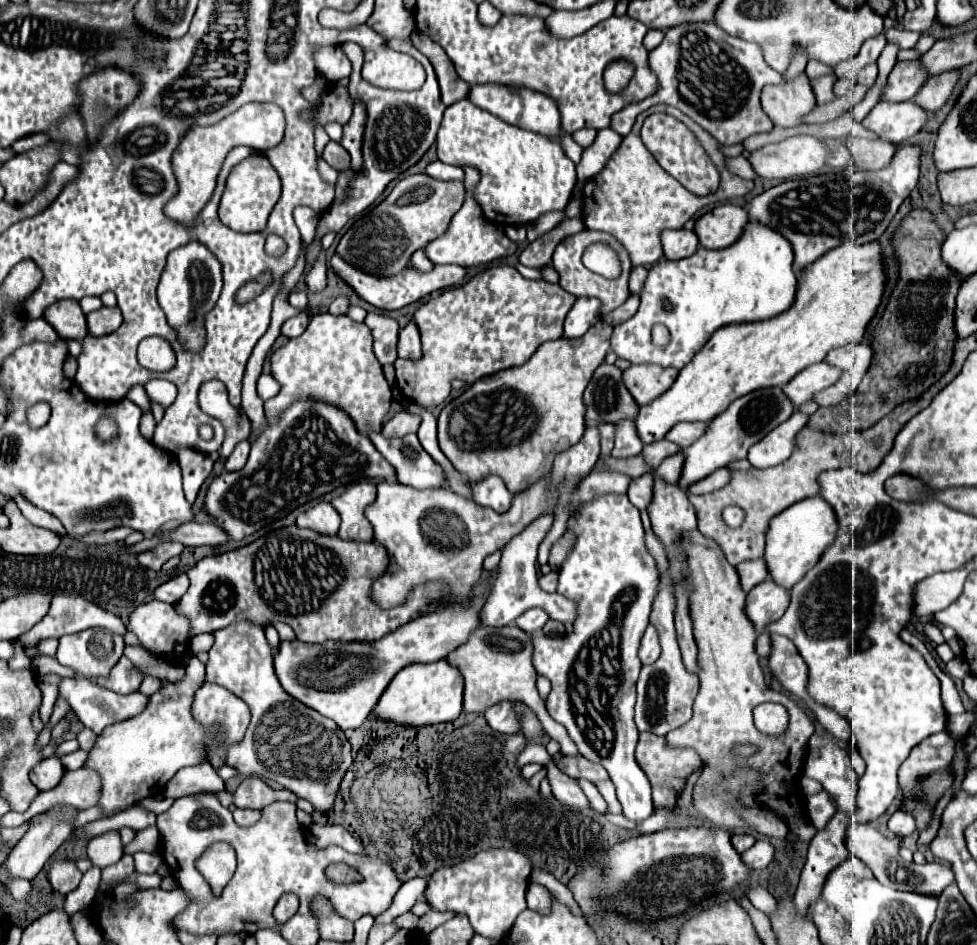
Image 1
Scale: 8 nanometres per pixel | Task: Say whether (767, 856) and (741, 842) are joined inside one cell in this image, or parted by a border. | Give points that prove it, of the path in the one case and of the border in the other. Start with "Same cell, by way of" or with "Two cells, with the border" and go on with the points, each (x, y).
Two cells, with the border (741, 855), (743, 852), (749, 850), (749, 848), (751, 848), (753, 844), (755, 844), (757, 837)

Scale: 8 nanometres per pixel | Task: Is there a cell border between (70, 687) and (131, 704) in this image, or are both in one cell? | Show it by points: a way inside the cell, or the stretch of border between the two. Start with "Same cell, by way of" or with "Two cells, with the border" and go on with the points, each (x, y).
Same cell, by way of (127, 708)

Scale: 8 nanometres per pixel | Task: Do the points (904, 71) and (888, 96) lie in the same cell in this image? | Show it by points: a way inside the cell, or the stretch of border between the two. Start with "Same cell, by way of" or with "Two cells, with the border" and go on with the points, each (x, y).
Same cell, by way of (901, 87)

